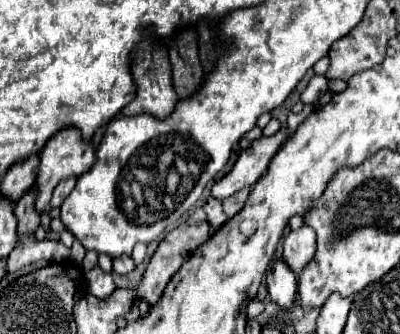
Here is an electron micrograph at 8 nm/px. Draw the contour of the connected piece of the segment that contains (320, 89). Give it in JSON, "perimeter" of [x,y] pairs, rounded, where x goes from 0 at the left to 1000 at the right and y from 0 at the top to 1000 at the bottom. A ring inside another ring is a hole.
{"perimeter":[[[785,228],[785,234],[770,246],[770,257],[755,269],[750,299],[755,299],[760,311],[785,311],[815,269],[820,269],[820,240],[815,240],[810,228]]]}

